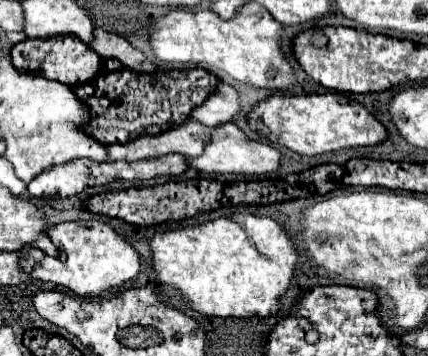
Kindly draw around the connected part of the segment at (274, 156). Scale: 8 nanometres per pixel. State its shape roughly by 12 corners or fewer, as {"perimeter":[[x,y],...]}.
{"perimeter":[[234,123],[216,125],[188,167],[266,175],[280,151],[248,139]]}

